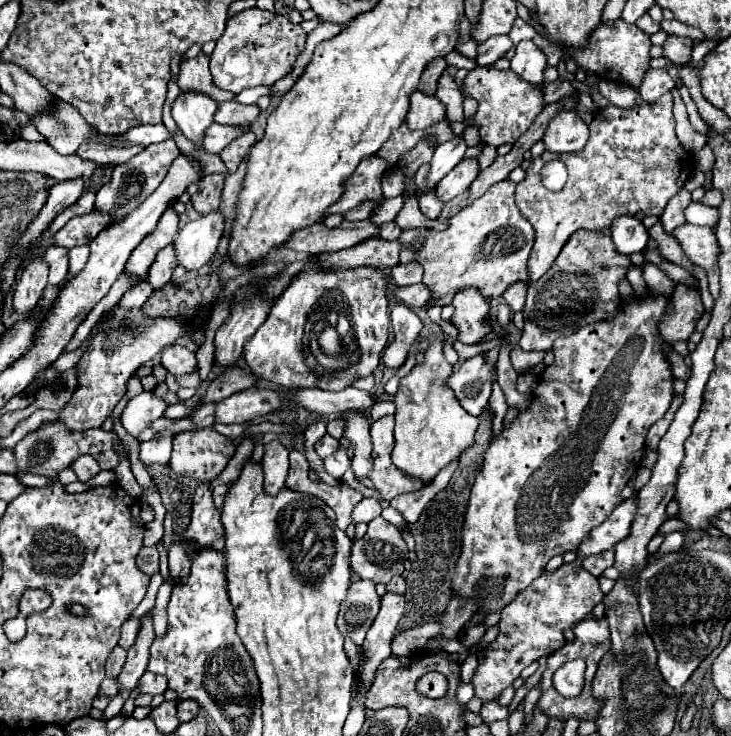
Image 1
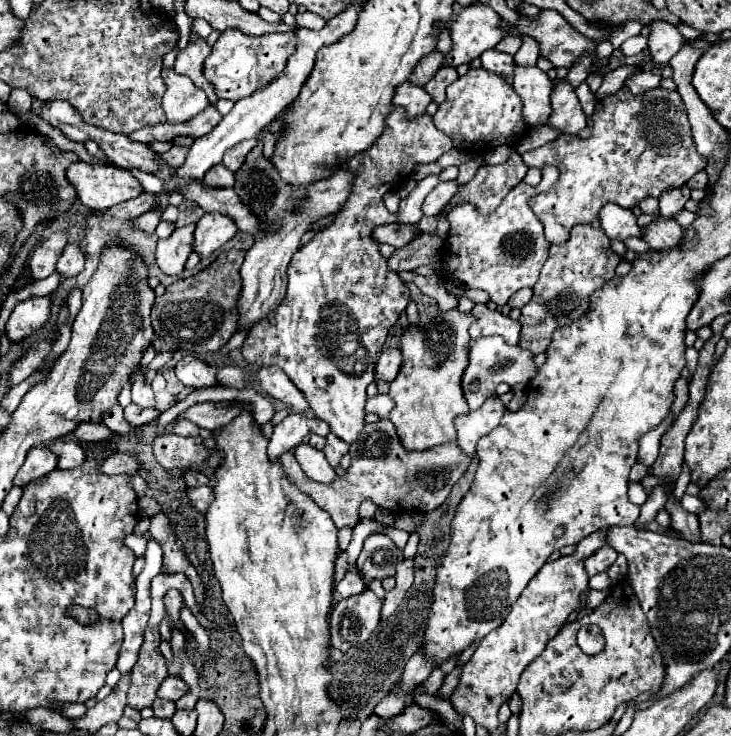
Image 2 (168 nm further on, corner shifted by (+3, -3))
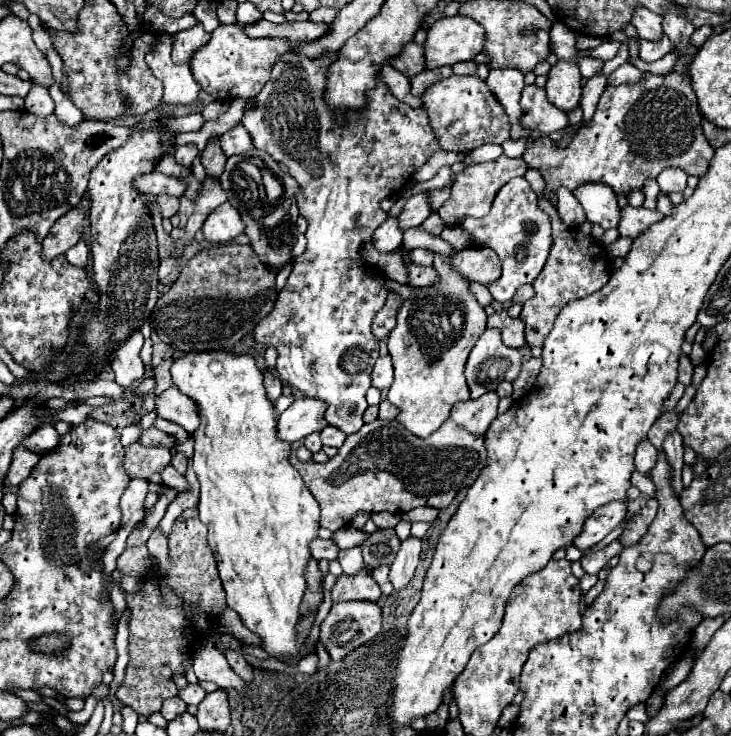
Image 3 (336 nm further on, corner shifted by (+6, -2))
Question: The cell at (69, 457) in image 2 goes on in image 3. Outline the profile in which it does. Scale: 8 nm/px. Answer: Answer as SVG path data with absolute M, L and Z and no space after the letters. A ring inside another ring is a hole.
M44 426L44 430L36 430L36 434L32 434L32 438L24 442L24 446L28 446L28 450L36 454L56 452L60 446L60 434L56 432L54 426Z

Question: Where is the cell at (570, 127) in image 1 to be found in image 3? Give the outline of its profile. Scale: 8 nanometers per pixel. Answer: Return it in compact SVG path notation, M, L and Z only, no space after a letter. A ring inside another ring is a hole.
M558 62L548 72L546 92L548 100L560 108L562 112L572 112L580 106L580 94L582 94L582 76L578 72L578 66L574 62Z

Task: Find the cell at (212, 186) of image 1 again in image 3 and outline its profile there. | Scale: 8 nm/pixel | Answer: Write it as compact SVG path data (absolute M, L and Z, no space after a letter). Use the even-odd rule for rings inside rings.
M208 142L200 156L202 156L202 166L206 170L206 176L220 178L228 160L228 156L220 150L220 142Z

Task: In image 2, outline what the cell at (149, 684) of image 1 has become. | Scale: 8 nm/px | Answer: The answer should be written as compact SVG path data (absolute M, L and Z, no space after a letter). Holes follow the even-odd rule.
M167 677L161 687L159 687L159 697L163 699L171 699L171 701L177 701L181 699L185 693L189 691L189 685L181 679L181 677Z

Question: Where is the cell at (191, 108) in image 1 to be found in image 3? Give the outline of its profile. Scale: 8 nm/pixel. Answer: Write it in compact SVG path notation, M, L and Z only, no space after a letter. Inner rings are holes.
M164 34L158 38L156 50L148 52L146 58L152 74L164 84L162 102L168 106L194 104L202 88L194 80L188 64L174 64L170 60L170 50L172 50L172 40L168 34Z

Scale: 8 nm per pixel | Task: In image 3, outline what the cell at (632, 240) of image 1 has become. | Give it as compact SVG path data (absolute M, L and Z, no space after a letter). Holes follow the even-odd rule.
M592 184L576 190L576 198L586 210L586 218L592 224L600 224L604 230L616 228L620 222L620 206L610 186Z

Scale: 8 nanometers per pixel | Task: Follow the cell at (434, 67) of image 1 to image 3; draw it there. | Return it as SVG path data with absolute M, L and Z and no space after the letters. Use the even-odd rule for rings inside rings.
M410 42L408 48L402 50L402 54L392 62L392 66L406 74L408 78L420 74L422 70L426 70L426 62L424 62L424 48L418 46L416 42Z

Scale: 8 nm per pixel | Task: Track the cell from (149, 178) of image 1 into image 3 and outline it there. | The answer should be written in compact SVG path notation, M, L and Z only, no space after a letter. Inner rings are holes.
M186 144L186 146L178 146L176 152L174 152L174 156L176 156L176 162L180 162L184 166L190 166L192 160L198 156L198 150L196 150L196 146Z

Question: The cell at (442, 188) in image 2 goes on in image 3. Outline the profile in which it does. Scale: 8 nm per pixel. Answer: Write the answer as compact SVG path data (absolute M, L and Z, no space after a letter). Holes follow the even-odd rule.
M420 192L416 196L412 196L404 210L400 212L400 228L412 228L412 226L420 226L428 216L432 214L432 206L430 206L430 196L428 192Z

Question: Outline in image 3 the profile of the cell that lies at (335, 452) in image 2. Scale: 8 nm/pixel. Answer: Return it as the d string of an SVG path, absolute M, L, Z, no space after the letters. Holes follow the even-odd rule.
M326 426L322 432L322 444L324 446L334 446L334 448L340 448L346 440L346 434L338 428L332 428L332 426Z

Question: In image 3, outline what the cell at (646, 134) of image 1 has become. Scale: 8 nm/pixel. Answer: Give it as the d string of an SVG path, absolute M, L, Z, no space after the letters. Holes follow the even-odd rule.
M676 72L668 76L646 74L636 86L606 86L592 126L580 128L570 144L558 146L548 136L540 136L522 158L530 168L542 172L546 180L542 196L546 200L560 188L572 192L590 182L608 184L618 196L628 196L642 190L646 180L656 180L668 166L680 166L692 176L706 174L714 152L700 130L700 120L702 114L690 78L680 78Z

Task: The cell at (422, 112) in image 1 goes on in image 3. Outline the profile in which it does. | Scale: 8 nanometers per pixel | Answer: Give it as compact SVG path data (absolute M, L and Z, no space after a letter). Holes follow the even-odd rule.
M384 66L384 72L380 72L380 78L384 80L384 84L390 88L390 92L400 102L406 102L412 108L420 108L422 106L422 100L412 96L412 92L410 92L410 80L404 74L400 74L396 68Z

